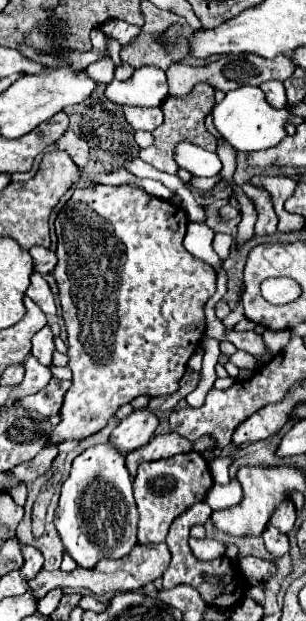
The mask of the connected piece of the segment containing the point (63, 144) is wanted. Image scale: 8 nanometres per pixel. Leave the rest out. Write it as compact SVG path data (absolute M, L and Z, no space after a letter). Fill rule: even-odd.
M67 131L57 143L51 144L45 151L51 152L56 149L69 153L69 157L73 159L73 163L77 163L79 169L83 169L83 167L87 165L89 147L87 147L87 143L85 143L81 137L77 137L73 131Z

